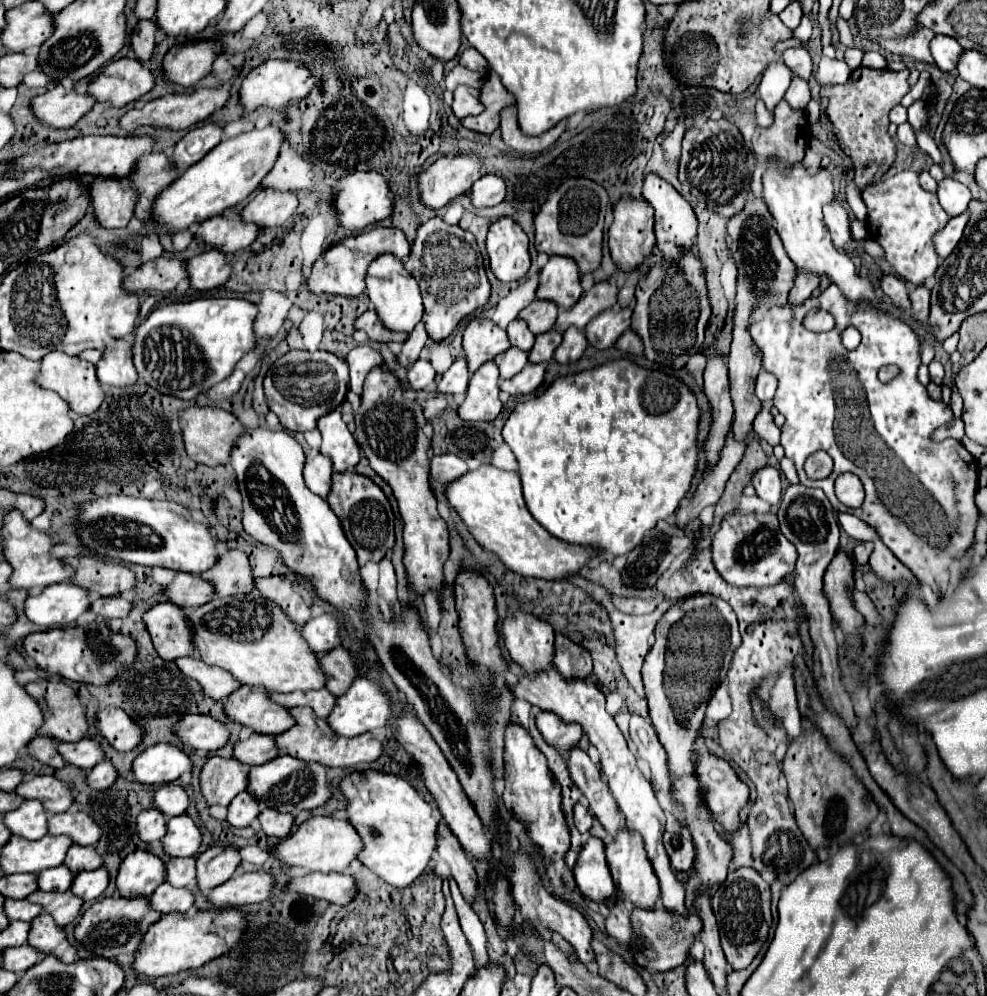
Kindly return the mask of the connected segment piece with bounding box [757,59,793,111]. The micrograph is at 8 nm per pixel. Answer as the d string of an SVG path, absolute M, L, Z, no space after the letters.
M783 59L769 63L769 67L765 69L757 93L759 93L759 97L765 101L765 105L767 105L769 111L773 111L773 107L783 99L785 91L787 91L789 85L791 85L791 77L793 77L793 73L791 73L791 69L783 63Z

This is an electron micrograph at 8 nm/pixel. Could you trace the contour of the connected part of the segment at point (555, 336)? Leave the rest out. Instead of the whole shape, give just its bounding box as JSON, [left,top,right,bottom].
[529,329,561,363]

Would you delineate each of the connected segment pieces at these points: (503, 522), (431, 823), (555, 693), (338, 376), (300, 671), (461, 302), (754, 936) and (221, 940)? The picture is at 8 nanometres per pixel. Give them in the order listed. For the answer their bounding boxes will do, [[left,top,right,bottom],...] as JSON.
[[445,465,593,581],[339,769,439,887],[515,667,689,915],[265,351,349,431],[183,593,325,693],[405,217,491,341],[711,867,771,969],[133,909,245,977]]

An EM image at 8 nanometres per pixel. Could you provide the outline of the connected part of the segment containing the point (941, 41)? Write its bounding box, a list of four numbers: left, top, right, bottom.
[931,35,963,73]

